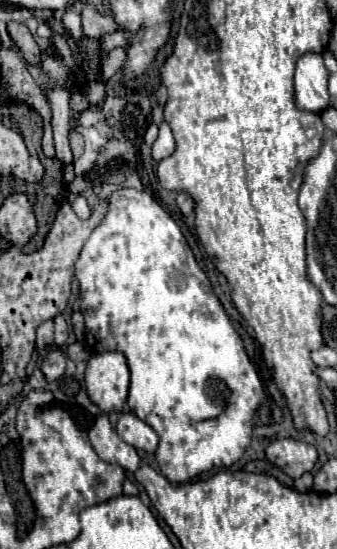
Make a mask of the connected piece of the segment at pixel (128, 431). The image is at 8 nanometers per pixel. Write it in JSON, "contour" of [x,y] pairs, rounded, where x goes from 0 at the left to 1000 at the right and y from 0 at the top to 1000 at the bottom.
{"contour":[[[365,752],[347,767],[347,792],[377,803],[383,811],[395,811],[401,818],[424,818],[436,825],[454,825],[466,818],[466,789],[430,770],[418,767],[407,756],[395,752]]]}

